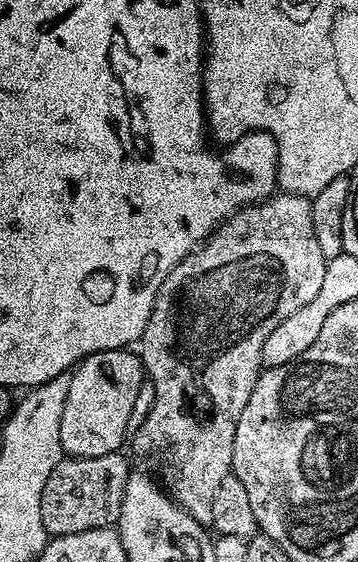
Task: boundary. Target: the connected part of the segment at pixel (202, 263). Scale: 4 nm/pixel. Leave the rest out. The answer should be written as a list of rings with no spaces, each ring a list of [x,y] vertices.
[[[279,191],[276,194],[276,197],[275,195],[268,196],[266,201],[256,201],[254,205],[243,206],[239,212],[228,217],[199,248],[192,251],[185,259],[181,259],[177,267],[169,271],[169,275],[165,275],[165,283],[161,283],[161,291],[157,291],[155,306],[149,315],[149,323],[141,338],[143,368],[150,385],[155,388],[155,398],[145,423],[141,428],[134,430],[129,446],[131,445],[132,451],[148,465],[146,468],[161,478],[161,485],[167,496],[189,515],[193,515],[193,519],[197,519],[205,526],[210,526],[213,519],[213,498],[217,495],[217,486],[221,484],[221,479],[225,479],[231,473],[233,435],[237,435],[237,419],[241,419],[241,411],[245,411],[245,403],[249,403],[249,395],[253,395],[253,387],[257,383],[259,374],[265,368],[263,363],[265,339],[273,335],[273,327],[277,327],[277,323],[289,319],[293,311],[301,311],[301,307],[305,307],[305,303],[309,303],[309,299],[317,295],[317,290],[325,279],[327,258],[321,255],[321,247],[317,247],[317,235],[313,235],[310,200],[296,193]]]

